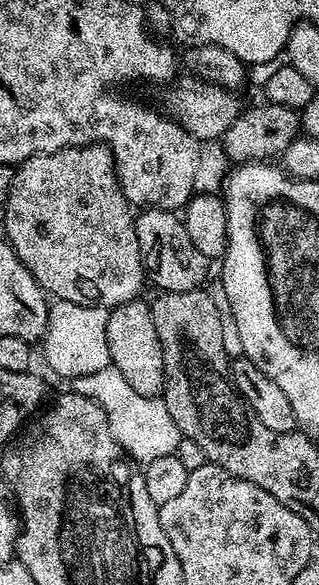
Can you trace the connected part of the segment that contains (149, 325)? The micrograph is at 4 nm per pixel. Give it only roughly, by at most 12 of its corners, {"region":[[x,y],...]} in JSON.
{"region":[[152,305],[111,309],[111,367],[138,390],[160,396],[164,359]]}

